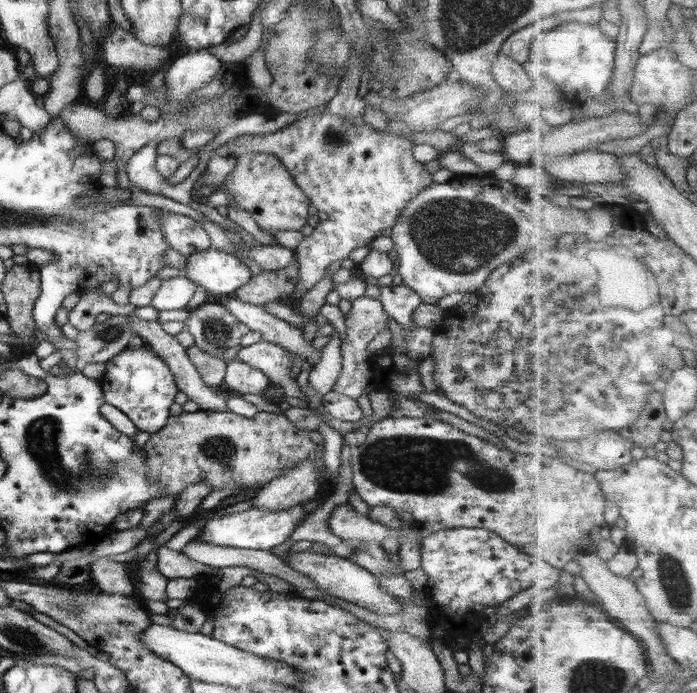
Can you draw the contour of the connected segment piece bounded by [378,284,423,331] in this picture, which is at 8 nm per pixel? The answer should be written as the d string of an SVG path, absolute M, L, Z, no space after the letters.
M404 284L379 287L379 293L378 298L383 307L396 322L409 331L418 327L412 320L412 312L419 304L423 303L418 294Z

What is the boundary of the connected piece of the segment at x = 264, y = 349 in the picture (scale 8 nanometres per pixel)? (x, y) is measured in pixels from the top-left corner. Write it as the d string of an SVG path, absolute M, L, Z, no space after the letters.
M260 339L250 346L242 347L238 352L236 359L249 364L252 368L261 370L269 378L269 382L281 386L287 396L299 396L300 389L295 378L290 377L292 374L292 365L294 364L294 356L289 350L282 348L280 345Z

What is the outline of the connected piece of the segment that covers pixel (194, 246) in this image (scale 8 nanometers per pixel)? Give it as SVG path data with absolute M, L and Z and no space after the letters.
M154 208L154 214L159 218L161 231L168 244L181 255L189 257L194 252L210 248L209 234L198 221L158 208Z

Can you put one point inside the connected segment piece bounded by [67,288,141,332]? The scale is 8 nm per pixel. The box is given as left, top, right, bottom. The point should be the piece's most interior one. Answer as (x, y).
(83, 316)

